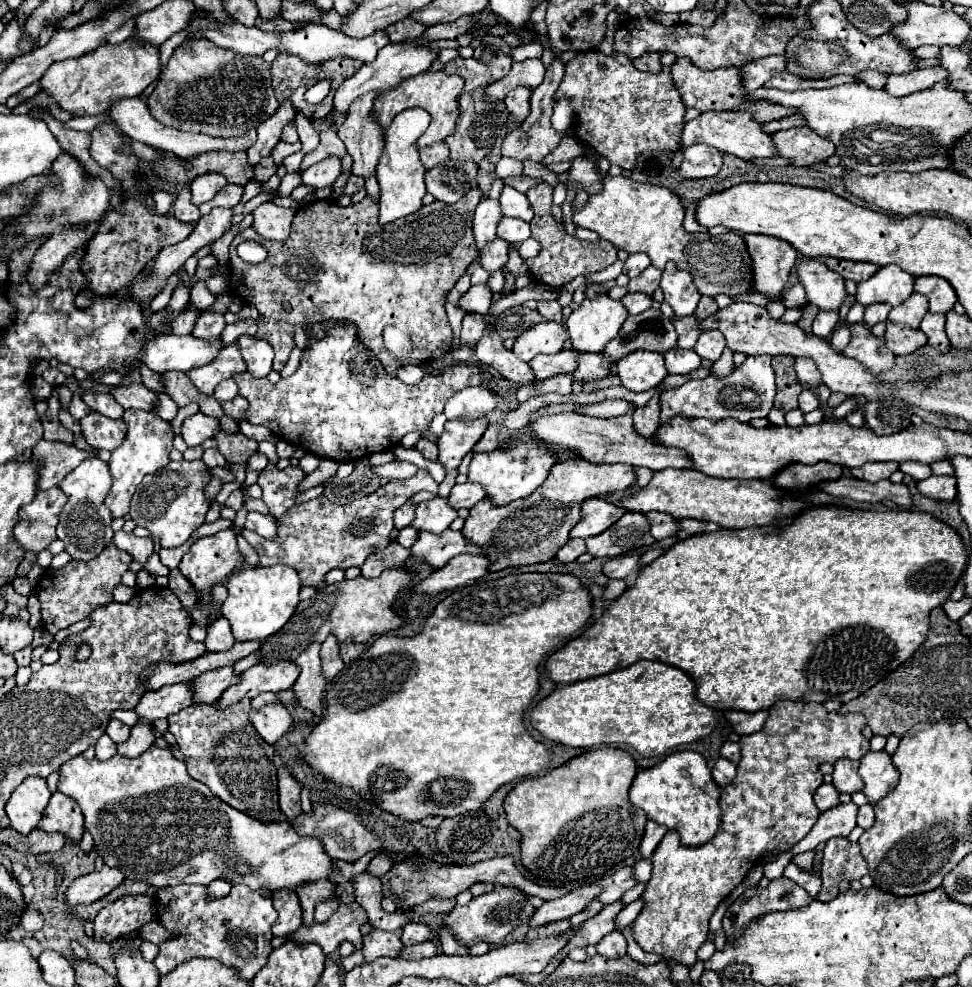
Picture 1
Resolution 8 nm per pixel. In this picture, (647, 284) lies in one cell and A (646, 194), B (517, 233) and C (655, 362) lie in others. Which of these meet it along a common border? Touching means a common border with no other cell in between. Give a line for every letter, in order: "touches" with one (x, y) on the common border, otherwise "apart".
A: touches (657, 267)
B: apart
C: apart

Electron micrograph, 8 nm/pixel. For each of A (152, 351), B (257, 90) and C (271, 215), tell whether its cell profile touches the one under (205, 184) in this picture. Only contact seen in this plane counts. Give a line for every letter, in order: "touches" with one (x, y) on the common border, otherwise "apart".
A: apart
B: apart
C: apart

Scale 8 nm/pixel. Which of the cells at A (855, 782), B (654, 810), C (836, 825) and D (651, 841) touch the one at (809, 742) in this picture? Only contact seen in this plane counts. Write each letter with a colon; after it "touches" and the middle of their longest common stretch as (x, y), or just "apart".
A: touches (846, 757)
B: touches (712, 837)
C: touches (807, 834)
D: touches (658, 843)

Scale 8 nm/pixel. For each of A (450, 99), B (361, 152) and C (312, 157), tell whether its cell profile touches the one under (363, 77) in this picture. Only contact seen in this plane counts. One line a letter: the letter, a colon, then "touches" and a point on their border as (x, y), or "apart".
A: touches (401, 82)
B: touches (359, 98)
C: touches (327, 130)

